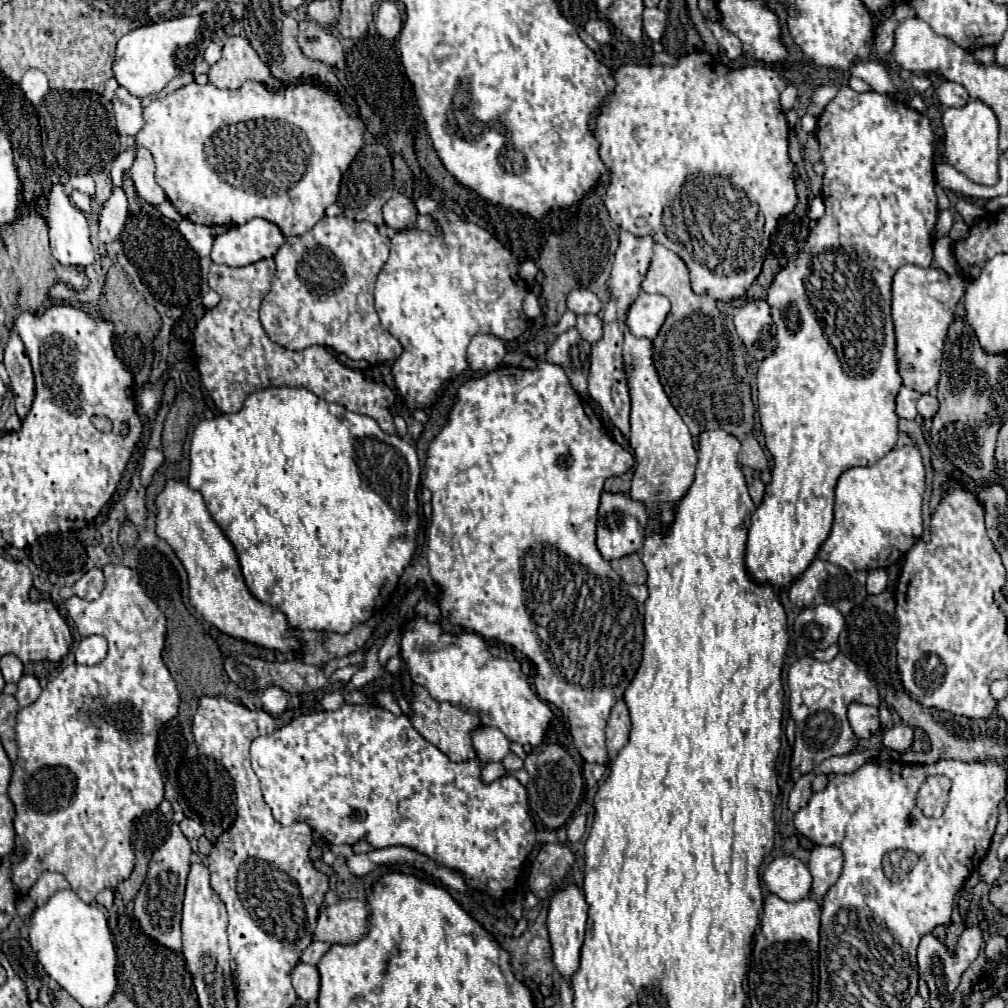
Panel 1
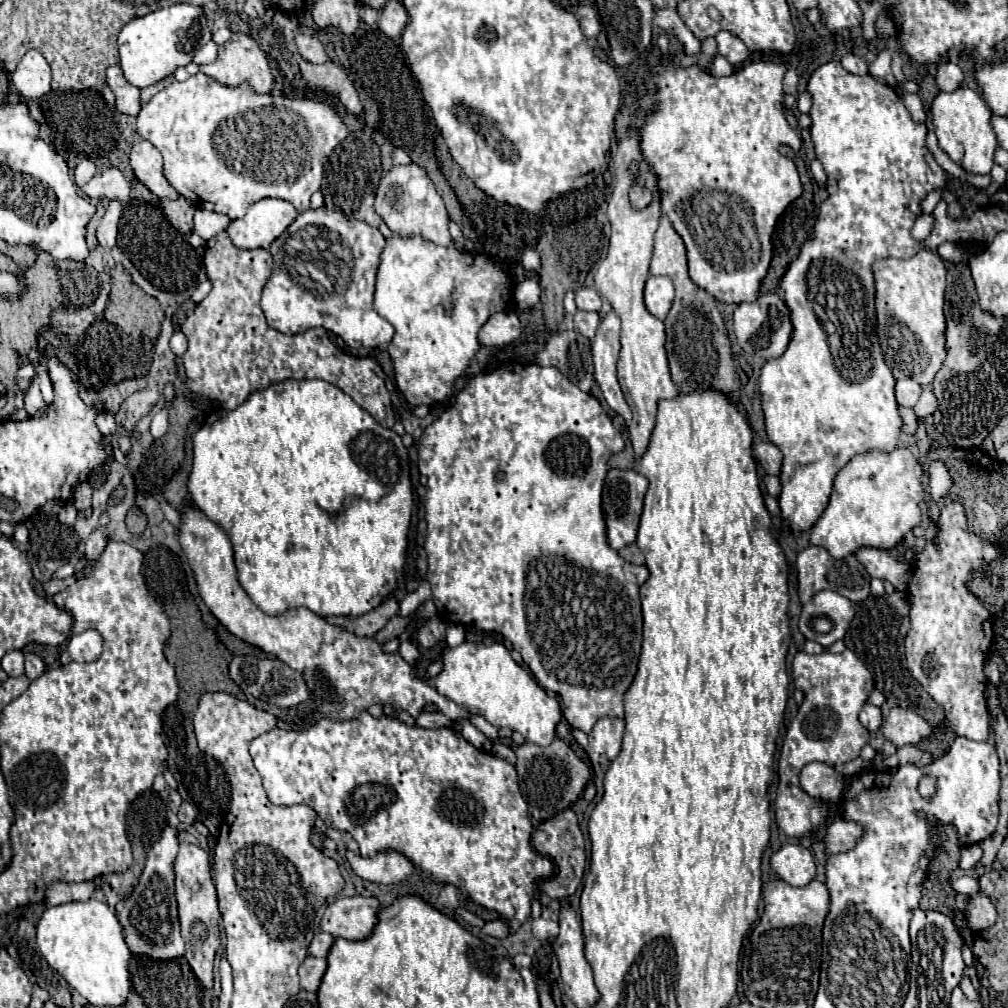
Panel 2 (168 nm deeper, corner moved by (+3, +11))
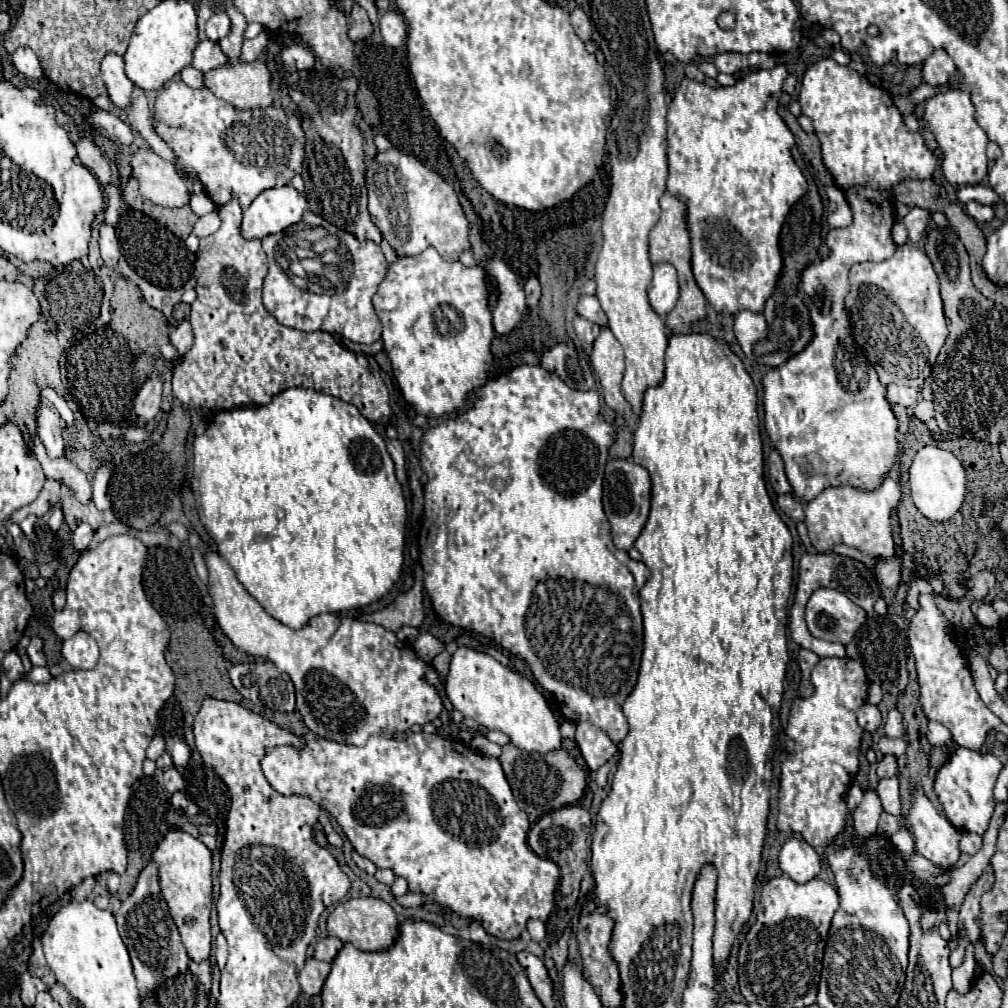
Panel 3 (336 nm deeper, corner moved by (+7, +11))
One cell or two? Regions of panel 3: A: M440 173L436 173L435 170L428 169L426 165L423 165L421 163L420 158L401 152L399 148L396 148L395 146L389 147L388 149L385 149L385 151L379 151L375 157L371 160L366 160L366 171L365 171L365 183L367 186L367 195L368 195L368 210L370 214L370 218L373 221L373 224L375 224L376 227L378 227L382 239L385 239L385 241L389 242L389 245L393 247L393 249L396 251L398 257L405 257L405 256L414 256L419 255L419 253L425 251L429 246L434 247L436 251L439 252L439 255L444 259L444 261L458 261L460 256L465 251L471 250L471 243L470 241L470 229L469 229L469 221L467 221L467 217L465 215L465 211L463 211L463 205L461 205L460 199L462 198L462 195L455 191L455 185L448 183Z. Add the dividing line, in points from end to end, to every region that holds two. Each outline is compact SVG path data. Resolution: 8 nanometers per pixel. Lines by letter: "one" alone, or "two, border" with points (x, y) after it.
A: one

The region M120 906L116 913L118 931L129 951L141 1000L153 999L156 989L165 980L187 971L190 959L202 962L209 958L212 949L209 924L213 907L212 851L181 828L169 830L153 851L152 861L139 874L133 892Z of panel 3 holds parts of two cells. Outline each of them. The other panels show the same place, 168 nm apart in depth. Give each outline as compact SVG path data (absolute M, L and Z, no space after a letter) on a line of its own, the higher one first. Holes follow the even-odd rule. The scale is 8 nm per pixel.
M176 828L159 842L152 860L157 865L161 896L167 902L188 957L196 962L208 959L212 949L209 924L213 907L212 851L193 835Z
M153 860L143 868L133 892L120 906L116 913L118 931L129 951L141 1000L153 999L156 989L165 980L187 971L190 963L167 902L161 896L157 865Z

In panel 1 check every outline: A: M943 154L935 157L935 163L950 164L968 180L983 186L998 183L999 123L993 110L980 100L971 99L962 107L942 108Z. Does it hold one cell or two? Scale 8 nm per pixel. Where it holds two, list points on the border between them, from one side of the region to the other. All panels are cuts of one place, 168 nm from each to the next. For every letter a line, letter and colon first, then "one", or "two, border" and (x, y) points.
A: one

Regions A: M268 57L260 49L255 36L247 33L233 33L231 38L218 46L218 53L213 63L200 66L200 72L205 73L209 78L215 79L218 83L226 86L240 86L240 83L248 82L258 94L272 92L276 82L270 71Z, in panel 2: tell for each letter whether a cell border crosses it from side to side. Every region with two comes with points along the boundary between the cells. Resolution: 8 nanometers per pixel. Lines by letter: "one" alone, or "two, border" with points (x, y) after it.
A: one

